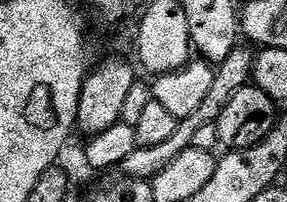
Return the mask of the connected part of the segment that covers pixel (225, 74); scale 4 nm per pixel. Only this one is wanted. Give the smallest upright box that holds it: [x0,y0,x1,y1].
[120,45,255,180]

